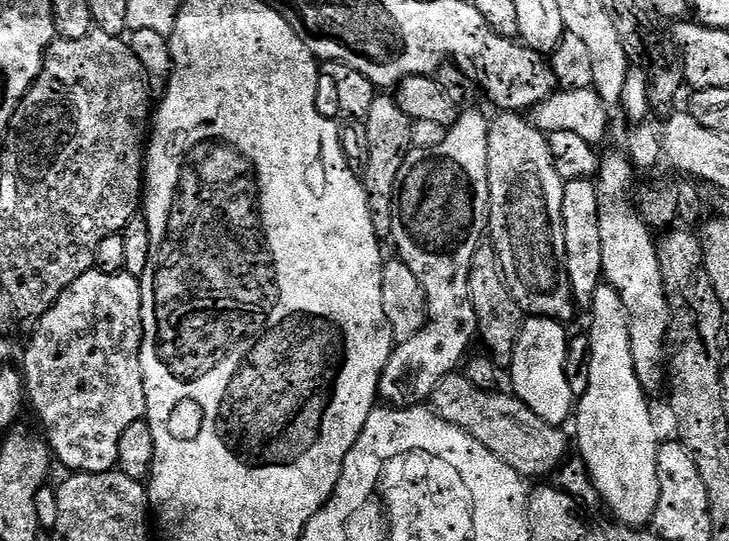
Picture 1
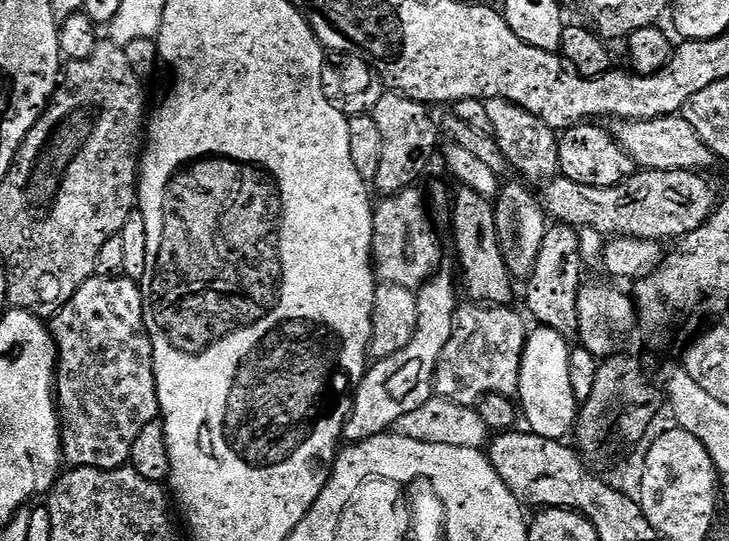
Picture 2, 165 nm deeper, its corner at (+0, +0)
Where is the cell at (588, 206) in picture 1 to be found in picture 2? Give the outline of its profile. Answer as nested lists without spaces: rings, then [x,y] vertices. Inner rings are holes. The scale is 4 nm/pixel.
[[[556,222],[549,227],[538,252],[538,262],[526,281],[528,308],[537,325],[554,330],[565,338],[572,338],[579,330],[578,296],[585,279],[586,265],[580,253],[580,233],[571,224]]]

